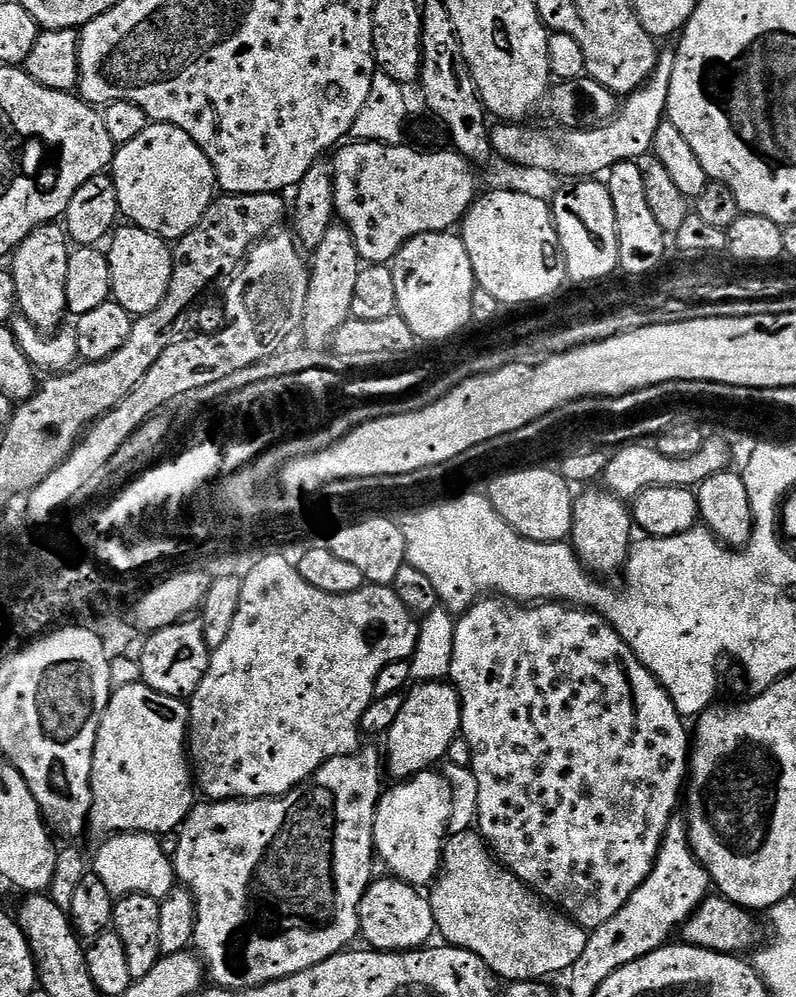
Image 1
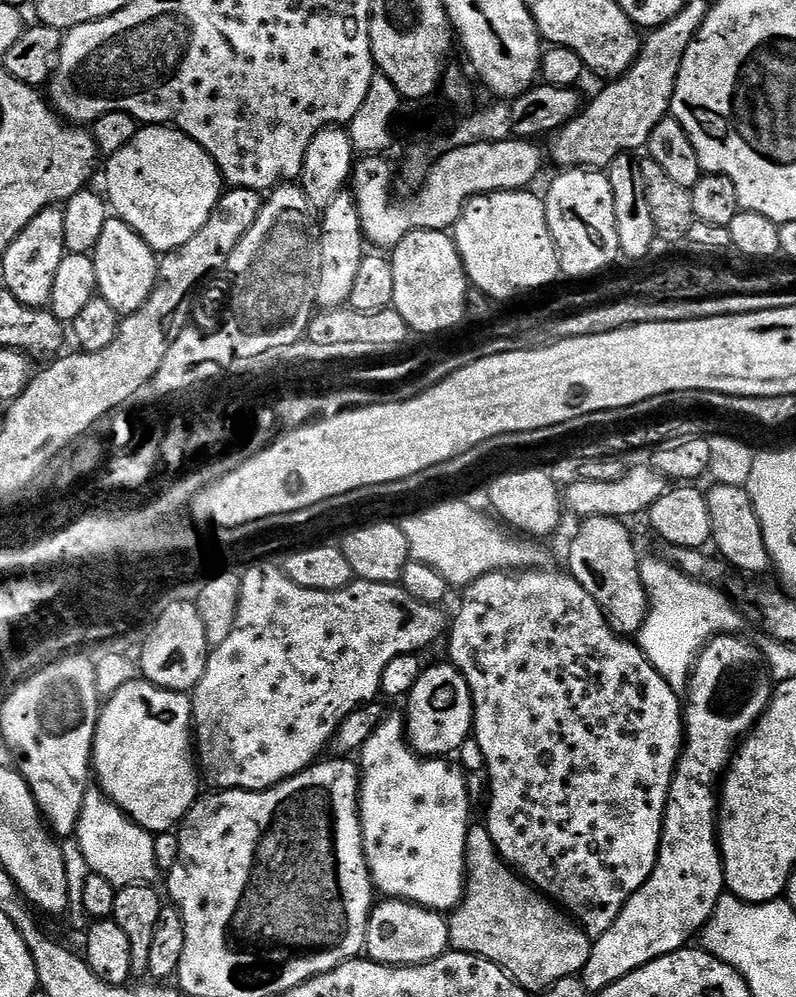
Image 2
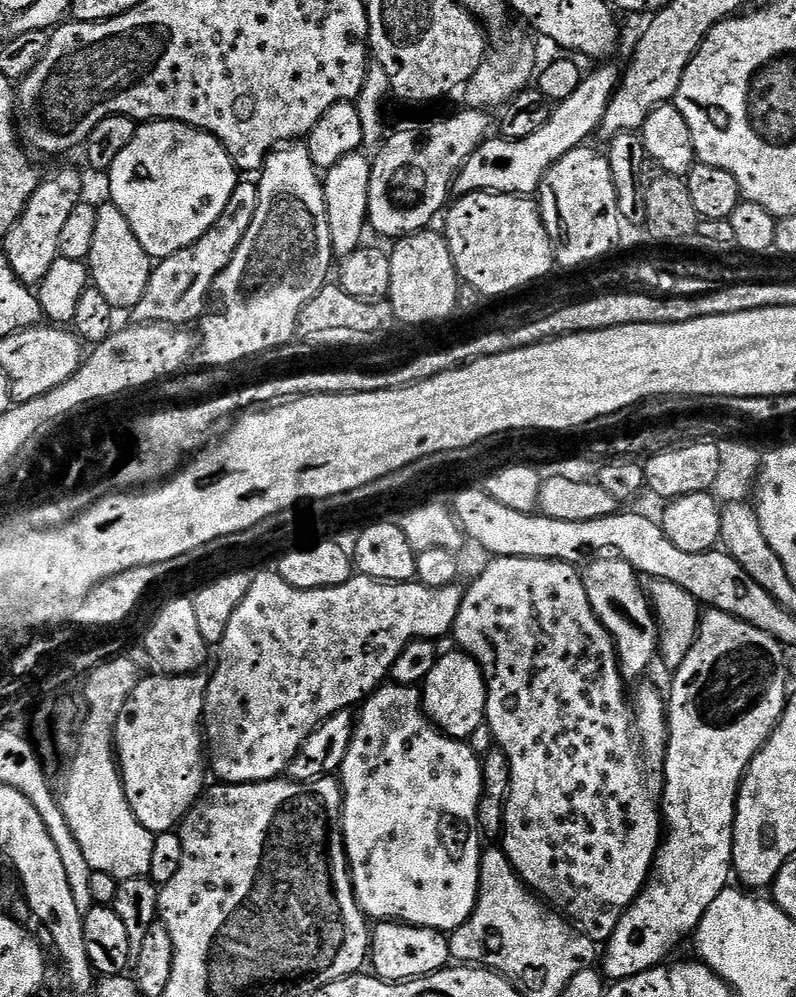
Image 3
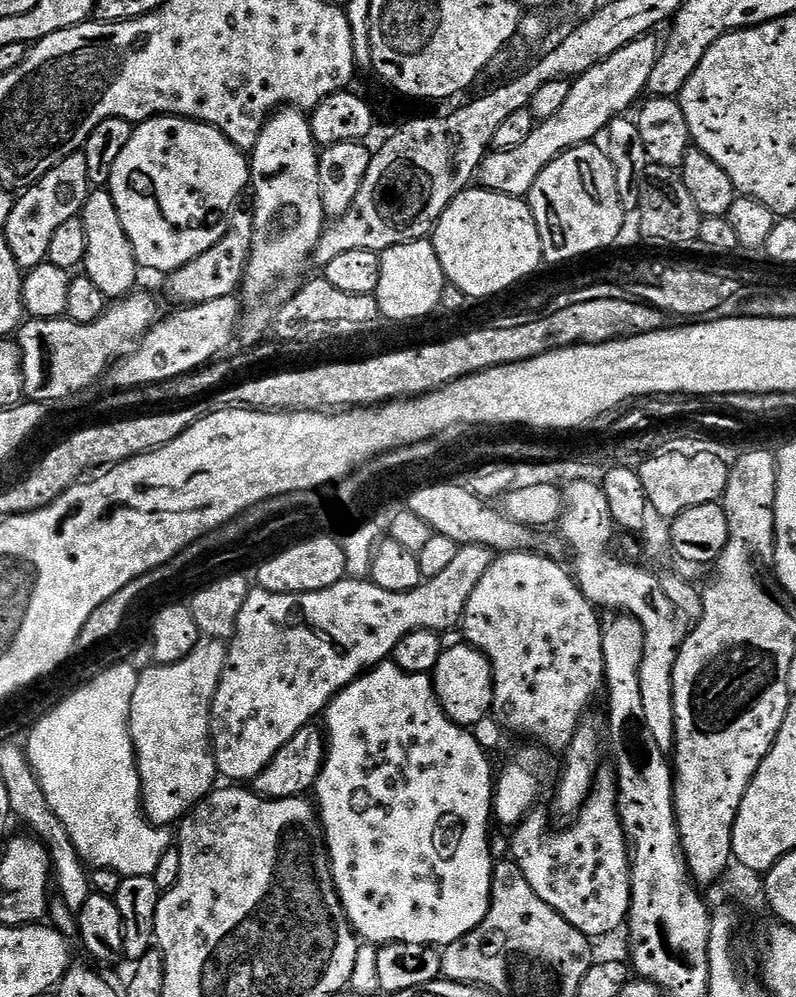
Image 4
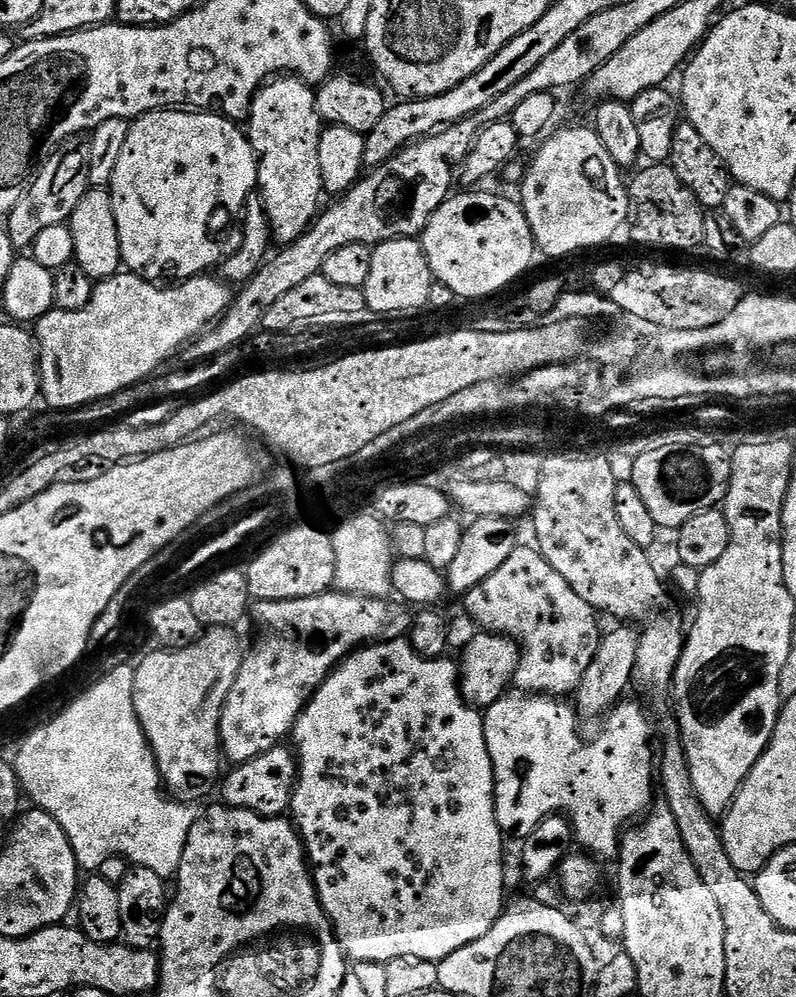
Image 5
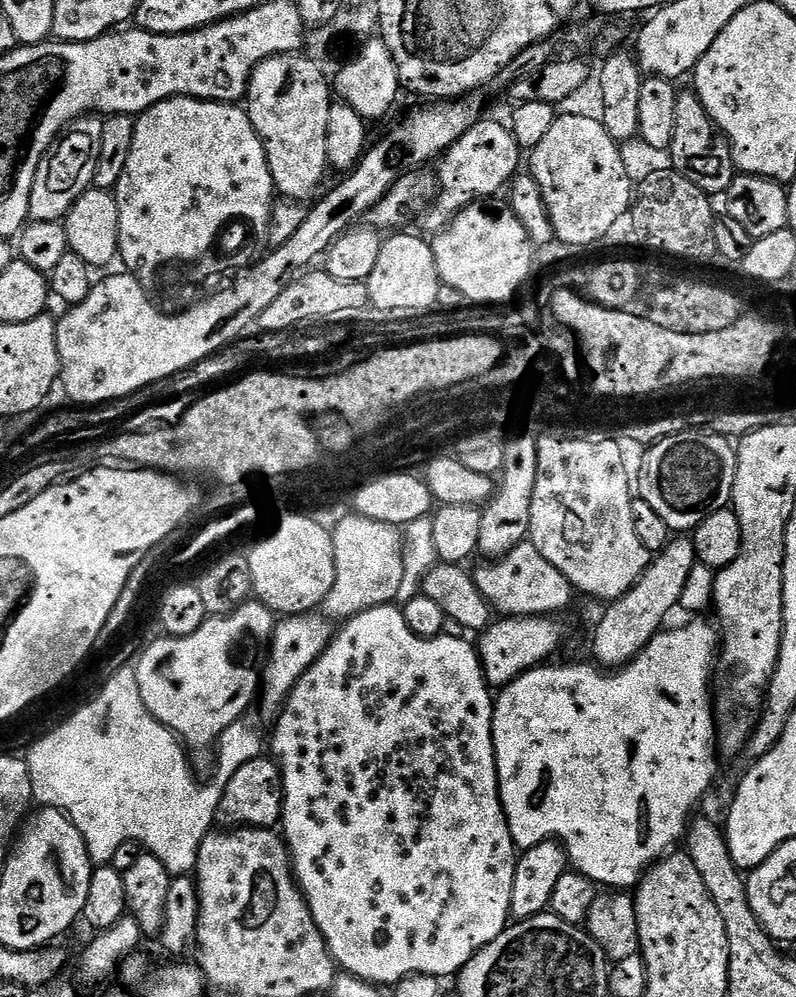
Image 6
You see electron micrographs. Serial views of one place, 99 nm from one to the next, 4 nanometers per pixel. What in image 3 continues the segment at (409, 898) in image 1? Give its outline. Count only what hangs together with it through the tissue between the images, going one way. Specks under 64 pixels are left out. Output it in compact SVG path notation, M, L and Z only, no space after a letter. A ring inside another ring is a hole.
M396 920L377 923L370 932L370 968L382 980L416 980L449 967L452 951L448 936L433 928L400 924Z

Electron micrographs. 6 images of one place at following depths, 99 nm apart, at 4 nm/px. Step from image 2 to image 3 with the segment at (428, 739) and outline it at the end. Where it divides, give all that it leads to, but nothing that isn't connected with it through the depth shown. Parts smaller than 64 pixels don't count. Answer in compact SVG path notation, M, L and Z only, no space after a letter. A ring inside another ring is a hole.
M453 650L439 657L424 679L422 685L422 703L428 719L446 736L467 741L486 724L486 702L488 701L488 681L480 663L466 652Z

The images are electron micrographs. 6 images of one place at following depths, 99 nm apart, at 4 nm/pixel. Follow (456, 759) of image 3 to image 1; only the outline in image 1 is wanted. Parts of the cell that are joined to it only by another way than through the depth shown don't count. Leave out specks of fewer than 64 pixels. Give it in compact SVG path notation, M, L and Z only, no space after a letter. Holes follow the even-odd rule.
M439 771L420 772L409 780L401 780L392 784L393 788L383 793L380 805L376 808L374 818L374 842L372 847L375 855L389 868L391 875L408 884L428 886L435 881L440 862L444 855L444 841L449 835L448 823L452 813L452 787Z

